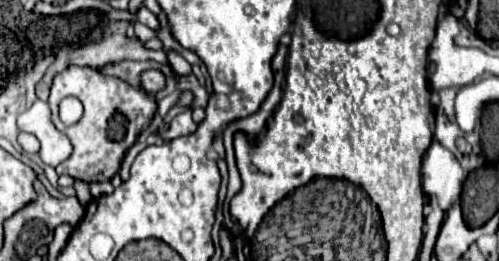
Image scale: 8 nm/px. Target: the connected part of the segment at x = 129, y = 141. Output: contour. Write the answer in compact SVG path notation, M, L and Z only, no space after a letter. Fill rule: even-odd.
M70 66L54 78L52 94L48 100L50 110L52 110L52 122L56 128L66 132L66 136L70 138L70 142L74 146L72 156L56 168L58 174L68 174L74 180L82 180L82 182L96 182L96 180L106 182L118 172L124 150L128 150L139 136L136 126L148 126L156 112L156 100L150 98L148 92L160 90L164 86L164 76L158 70L148 70L142 74L142 86L146 92L134 90L130 84L126 84L118 78L110 78L92 68L80 68L80 66ZM66 96L76 96L84 104L84 116L80 118L80 122L76 122L74 126L64 130L64 124L58 118L58 104ZM116 114L122 114L128 120L126 134L130 134L130 138L126 138L126 136L122 140L108 138L106 122L108 122L108 118L112 118Z

